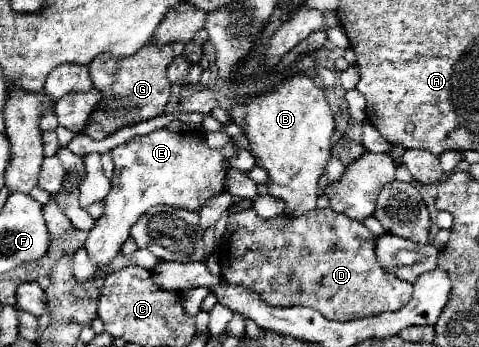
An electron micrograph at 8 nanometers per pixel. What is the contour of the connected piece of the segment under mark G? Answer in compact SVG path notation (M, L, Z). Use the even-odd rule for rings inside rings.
M147 44L143 50L135 54L135 58L115 60L109 54L99 54L89 64L89 70L95 88L103 94L103 100L93 112L85 134L95 140L103 140L113 132L117 132L119 128L161 116L165 112L167 102L171 100L171 84L165 76L171 60L173 60L171 46L155 48L155 44Z

